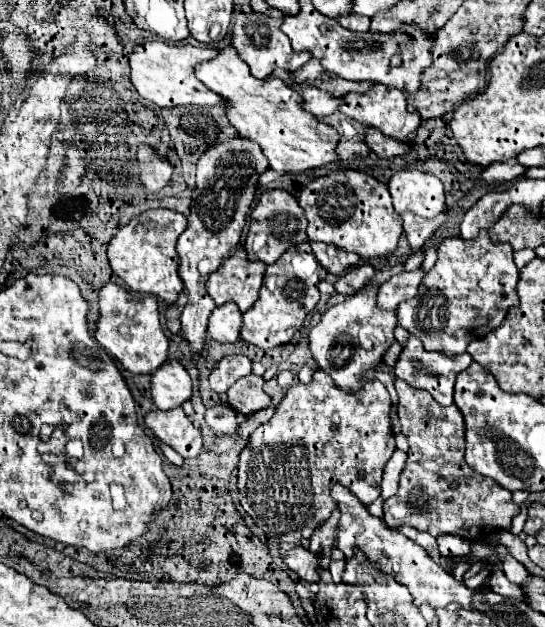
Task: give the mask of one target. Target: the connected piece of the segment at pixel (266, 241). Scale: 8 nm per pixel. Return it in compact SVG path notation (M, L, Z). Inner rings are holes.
M267 190L259 198L255 210L251 212L249 234L245 240L245 250L249 260L261 260L265 264L273 264L289 244L301 244L307 240L307 218L303 216L303 208L299 208L297 198L287 190Z

